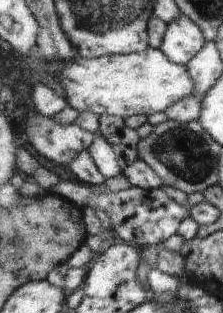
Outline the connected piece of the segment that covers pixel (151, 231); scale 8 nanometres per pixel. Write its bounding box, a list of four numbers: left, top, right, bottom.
[51,178,192,249]

